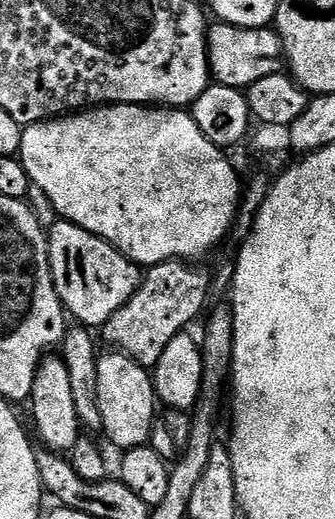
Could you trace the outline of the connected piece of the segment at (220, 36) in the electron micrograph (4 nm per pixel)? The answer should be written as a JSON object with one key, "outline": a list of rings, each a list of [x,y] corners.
{"outline":[[[214,22],[206,34],[206,55],[210,57],[210,71],[219,84],[245,90],[252,82],[268,78],[268,74],[282,72],[284,53],[282,40],[273,27],[241,28],[235,24]]]}

